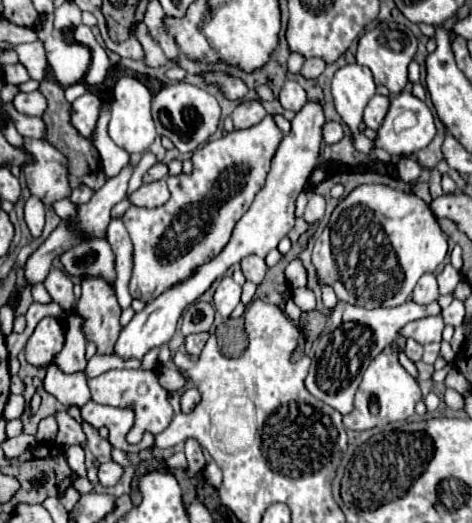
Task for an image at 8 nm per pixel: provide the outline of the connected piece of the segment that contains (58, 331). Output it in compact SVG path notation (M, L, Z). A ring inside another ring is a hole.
M44 318L26 342L26 360L34 366L44 366L64 348L64 342L66 336L62 322L56 318Z

